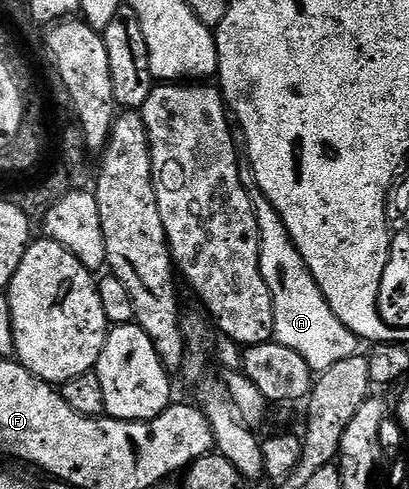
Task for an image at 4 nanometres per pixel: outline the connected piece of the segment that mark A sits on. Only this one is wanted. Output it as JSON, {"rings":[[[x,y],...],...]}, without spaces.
{"rings":[[[249,165],[239,166],[240,181],[254,206],[258,222],[258,240],[260,241],[260,273],[272,293],[274,310],[273,342],[288,349],[296,349],[304,361],[308,361],[311,372],[320,373],[344,357],[359,354],[360,340],[332,313],[328,301],[322,296],[320,285],[312,277],[305,261],[300,257],[284,221],[276,213],[274,206],[264,197],[260,185]]]}

